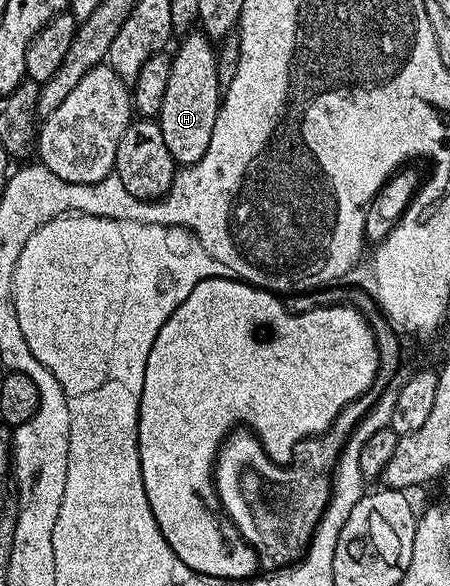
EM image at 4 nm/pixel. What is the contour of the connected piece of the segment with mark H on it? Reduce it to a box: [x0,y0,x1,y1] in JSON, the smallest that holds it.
[157,32,221,167]

